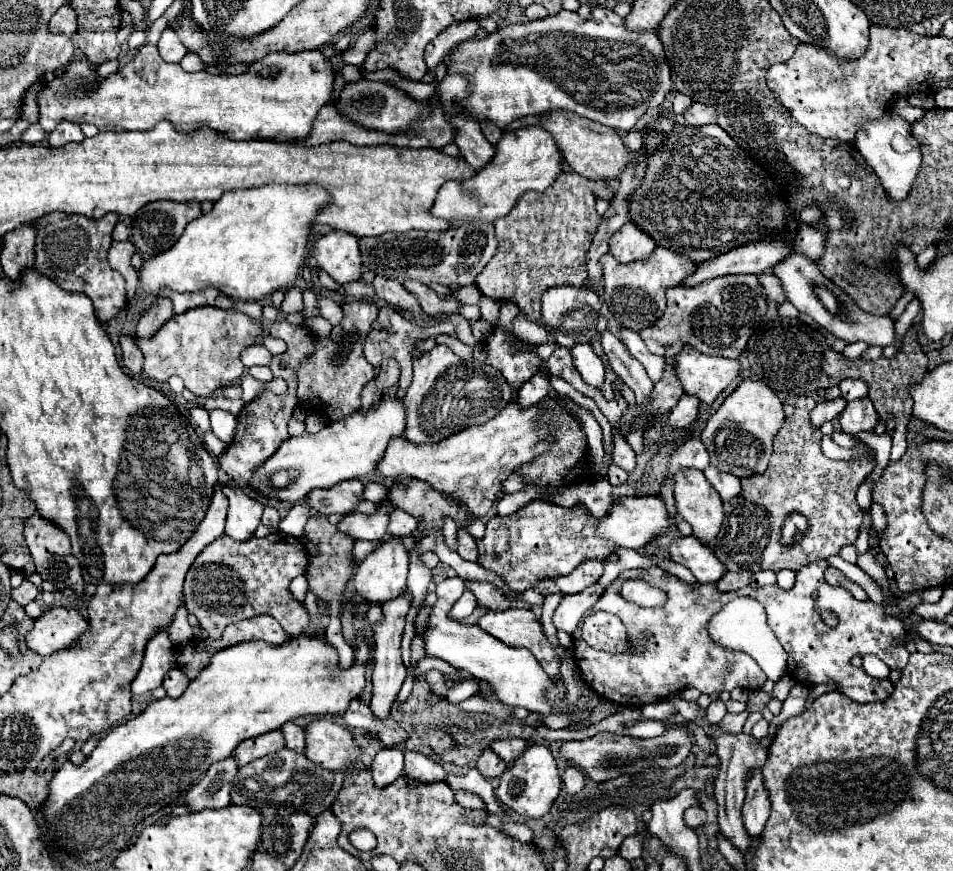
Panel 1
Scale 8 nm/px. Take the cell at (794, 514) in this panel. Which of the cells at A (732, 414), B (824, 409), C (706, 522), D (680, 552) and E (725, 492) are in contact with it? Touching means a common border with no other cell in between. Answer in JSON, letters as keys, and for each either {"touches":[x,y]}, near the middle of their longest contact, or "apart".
{"A":{"touches":[770,456]},"B":{"touches":[809,417]},"C":{"touches":[721,523]},"D":{"touches":[718,558]},"E":{"touches":[738,494]}}

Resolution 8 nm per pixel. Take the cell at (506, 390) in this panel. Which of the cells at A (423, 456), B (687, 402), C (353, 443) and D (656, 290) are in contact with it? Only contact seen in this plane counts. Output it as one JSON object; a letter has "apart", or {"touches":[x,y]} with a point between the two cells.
{"A":{"touches":[457,431]},"B":"apart","C":{"touches":[404,416]},"D":"apart"}

